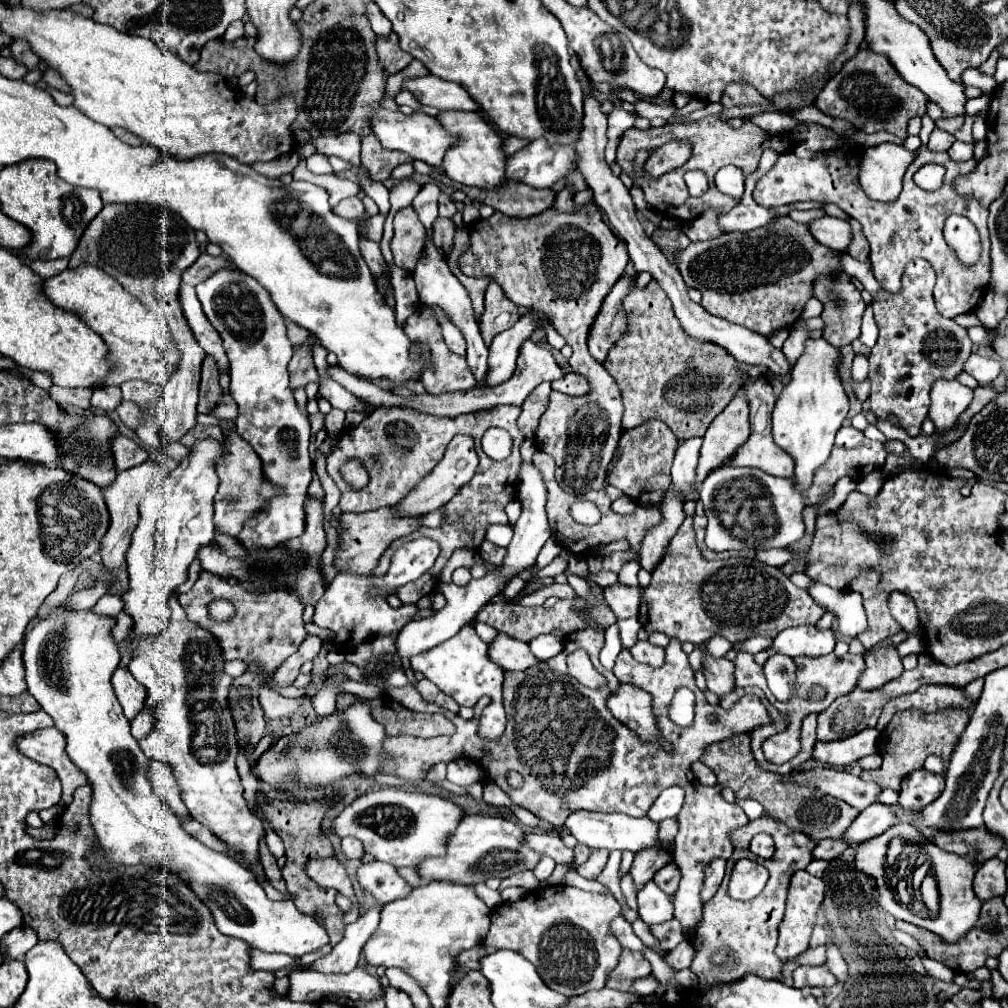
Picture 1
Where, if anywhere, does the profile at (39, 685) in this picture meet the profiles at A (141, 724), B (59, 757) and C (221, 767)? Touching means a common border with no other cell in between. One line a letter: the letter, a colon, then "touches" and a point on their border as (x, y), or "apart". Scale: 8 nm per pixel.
A: touches (131, 732)
B: touches (69, 756)
C: touches (142, 750)

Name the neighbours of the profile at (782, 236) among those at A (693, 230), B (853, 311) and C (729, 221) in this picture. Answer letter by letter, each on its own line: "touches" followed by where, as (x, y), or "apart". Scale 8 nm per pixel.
A: touches (708, 239)
B: touches (822, 276)
C: touches (753, 229)

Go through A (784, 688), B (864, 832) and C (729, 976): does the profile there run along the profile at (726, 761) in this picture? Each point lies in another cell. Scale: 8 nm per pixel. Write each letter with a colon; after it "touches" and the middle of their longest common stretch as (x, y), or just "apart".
A: apart
B: touches (850, 824)
C: touches (791, 827)

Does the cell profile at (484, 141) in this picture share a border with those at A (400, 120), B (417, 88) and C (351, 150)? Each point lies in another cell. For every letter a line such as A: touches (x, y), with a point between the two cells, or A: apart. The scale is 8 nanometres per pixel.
A: touches (449, 131)
B: touches (461, 110)
C: apart

